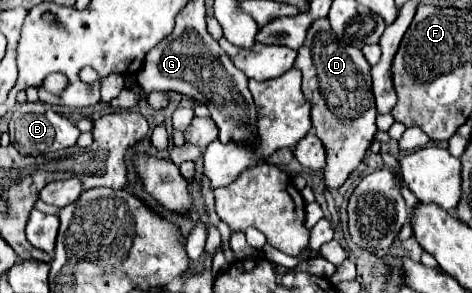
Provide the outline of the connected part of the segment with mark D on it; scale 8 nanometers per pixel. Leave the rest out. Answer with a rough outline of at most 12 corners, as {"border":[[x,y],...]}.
{"border":[[307,30],[295,68],[339,188],[377,132],[371,66]]}

